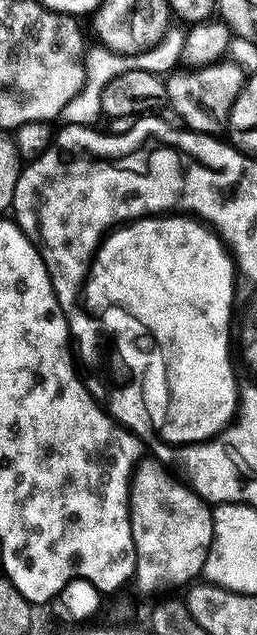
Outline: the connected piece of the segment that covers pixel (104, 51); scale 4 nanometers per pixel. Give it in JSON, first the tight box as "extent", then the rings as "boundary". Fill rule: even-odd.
{"extent":[61,28,186,126],"boundary":[[[167,28],[158,44],[147,48],[145,51],[138,51],[130,54],[122,54],[110,50],[107,46],[91,46],[86,53],[85,58],[85,83],[81,91],[70,100],[61,115],[61,120],[65,124],[71,125],[89,125],[93,126],[98,117],[101,118],[102,95],[107,86],[123,74],[126,70],[148,70],[149,73],[163,74],[171,72],[178,64],[183,51],[184,39],[186,38],[183,28]]]}

